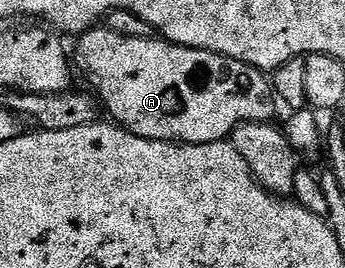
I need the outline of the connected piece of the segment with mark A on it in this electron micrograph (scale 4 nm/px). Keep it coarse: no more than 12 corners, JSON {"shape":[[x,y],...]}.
{"shape":[[86,30],[74,62],[107,117],[163,142],[267,122],[265,71]]}

